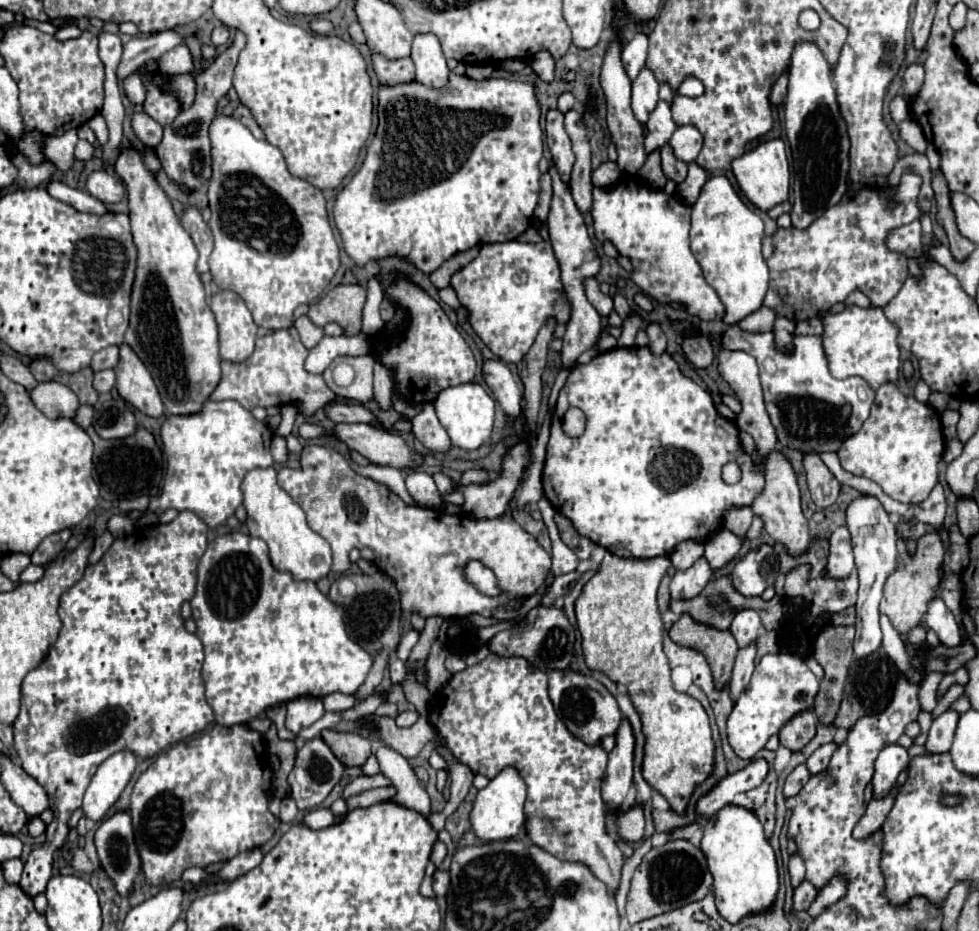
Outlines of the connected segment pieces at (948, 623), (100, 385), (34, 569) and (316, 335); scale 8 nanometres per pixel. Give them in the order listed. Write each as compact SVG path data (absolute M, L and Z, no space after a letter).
M936 598L930 602L924 624L936 632L938 640L944 646L958 646L962 642L962 634L958 630L954 614L948 610L942 598Z
M100 370L94 372L94 388L96 392L110 392L116 384L116 376L114 370Z
M30 564L22 574L20 574L20 580L22 582L38 582L42 576L44 576L44 566L34 566L34 564Z
M300 316L300 318L294 322L294 328L298 330L300 340L302 340L302 344L304 344L308 350L312 350L312 348L322 340L322 336L324 336L322 328L316 326L316 324L312 324L308 316Z

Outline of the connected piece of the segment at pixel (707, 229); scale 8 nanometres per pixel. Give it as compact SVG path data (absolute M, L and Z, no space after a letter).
M726 176L710 178L696 204L692 206L690 248L696 256L706 282L716 290L726 312L724 322L734 324L756 312L768 290L768 266L762 258L760 240L764 236L764 222L758 214L740 200Z

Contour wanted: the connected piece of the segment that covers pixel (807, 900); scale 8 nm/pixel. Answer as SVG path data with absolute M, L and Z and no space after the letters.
M804 880L804 882L794 890L794 910L796 910L796 912L808 910L810 904L814 902L814 898L816 898L814 886L812 886L808 880Z

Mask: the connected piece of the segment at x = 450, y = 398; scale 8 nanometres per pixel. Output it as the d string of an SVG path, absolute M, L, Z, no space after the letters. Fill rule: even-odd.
M472 382L472 384L460 384L460 386L446 388L438 394L438 398L432 404L436 408L436 414L442 422L442 426L446 428L446 432L452 440L452 446L458 446L462 450L476 450L490 440L492 428L494 428L496 402L480 384Z

